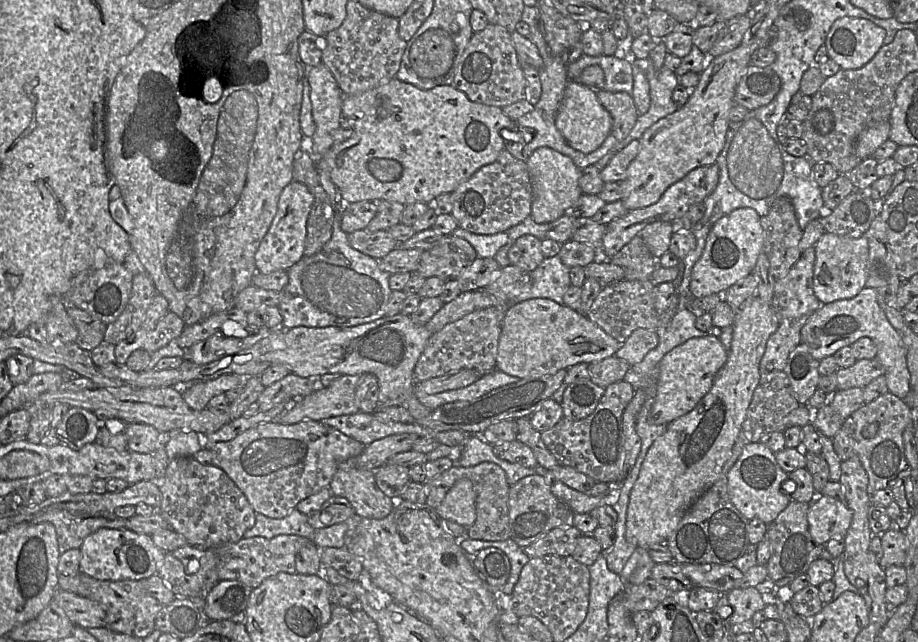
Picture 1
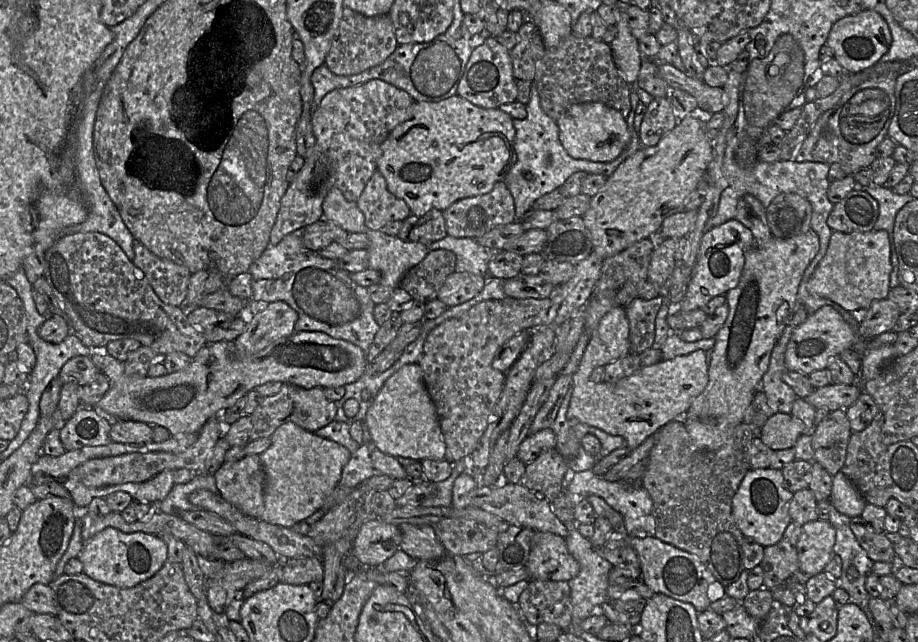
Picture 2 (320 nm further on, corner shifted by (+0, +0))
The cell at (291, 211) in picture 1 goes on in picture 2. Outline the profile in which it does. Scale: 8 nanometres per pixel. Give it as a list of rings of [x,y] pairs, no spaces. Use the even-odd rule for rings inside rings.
[[[378,79],[328,92],[312,112],[315,144],[281,200],[280,209],[270,233],[269,246],[276,246],[285,236],[322,219],[322,204],[331,188],[338,188],[346,200],[356,203],[367,182],[377,170],[377,160],[381,155],[383,142],[394,128],[411,117],[413,102],[414,99],[406,91]]]

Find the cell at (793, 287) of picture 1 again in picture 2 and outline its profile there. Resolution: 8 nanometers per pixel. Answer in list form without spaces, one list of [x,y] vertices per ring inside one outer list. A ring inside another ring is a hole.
[[[797,302],[790,322],[784,328],[772,350],[768,370],[762,377],[760,388],[765,393],[768,404],[774,410],[774,413],[792,413],[793,402],[797,396],[793,389],[782,380],[782,374],[787,370],[785,367],[785,352],[794,329],[801,325],[808,315],[806,308]]]

